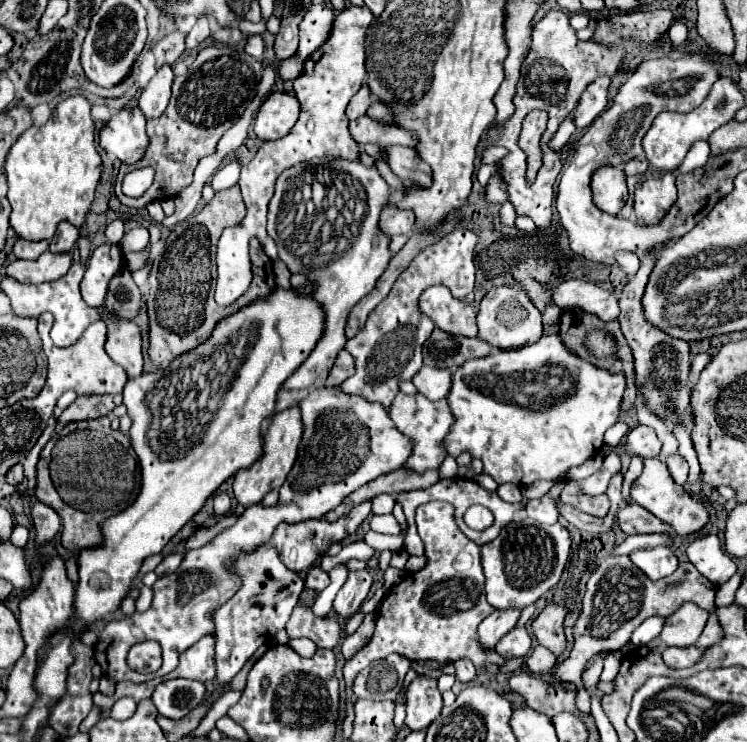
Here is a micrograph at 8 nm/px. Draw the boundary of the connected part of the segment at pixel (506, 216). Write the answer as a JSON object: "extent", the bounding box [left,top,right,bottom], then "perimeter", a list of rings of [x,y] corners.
{"extent":[499,201,517,227],"perimeter":[[[509,201],[505,205],[501,205],[501,209],[499,209],[501,223],[505,223],[507,227],[515,227],[515,217],[517,217],[517,213],[513,211],[513,205],[509,205]]]}

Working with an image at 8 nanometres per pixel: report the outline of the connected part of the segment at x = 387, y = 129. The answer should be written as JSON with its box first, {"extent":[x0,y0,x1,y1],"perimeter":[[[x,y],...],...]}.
{"extent":[349,115,415,147],"perimeter":[[[363,115],[363,117],[355,119],[355,121],[351,121],[349,129],[351,129],[353,139],[355,139],[359,145],[375,143],[375,145],[379,145],[379,147],[387,147],[387,145],[407,145],[407,147],[415,147],[415,143],[413,143],[415,137],[413,137],[413,133],[407,133],[407,131],[401,131],[399,127],[389,125],[389,123],[371,119],[369,115]]]}

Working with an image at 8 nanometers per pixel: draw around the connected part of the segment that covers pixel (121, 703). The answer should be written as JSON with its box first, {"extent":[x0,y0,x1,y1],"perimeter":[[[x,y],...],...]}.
{"extent":[111,697,137,721],"perimeter":[[[121,697],[119,701],[115,701],[115,705],[111,707],[111,717],[113,719],[119,719],[119,721],[123,721],[123,719],[129,719],[133,713],[135,713],[135,709],[137,709],[137,703],[131,699],[131,697]]]}

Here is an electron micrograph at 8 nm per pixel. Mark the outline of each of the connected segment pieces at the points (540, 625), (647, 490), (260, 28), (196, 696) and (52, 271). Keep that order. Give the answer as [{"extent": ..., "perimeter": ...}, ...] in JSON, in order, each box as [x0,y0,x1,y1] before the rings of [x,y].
[{"extent":[531,603,569,655],"perimeter":[[[549,603],[531,623],[531,631],[537,637],[537,641],[555,655],[561,655],[565,651],[563,619],[567,611],[569,609],[561,603]]]},{"extent":[631,459,709,537],"perimeter":[[[645,459],[643,461],[643,473],[631,485],[631,497],[635,503],[639,503],[641,507],[645,507],[653,515],[657,515],[661,521],[669,523],[679,537],[687,537],[687,535],[697,533],[701,527],[705,527],[705,523],[709,519],[705,505],[695,501],[693,497],[689,497],[683,487],[673,483],[673,479],[667,471],[667,465],[661,463],[659,459]]]},{"extent":[239,19,266,36],"perimeter":[[[262,19],[258,23],[252,23],[242,20],[239,24],[239,29],[244,35],[251,36],[254,34],[263,34],[266,31],[266,22]]]},{"extent":[153,679,205,719],"perimeter":[[[171,679],[157,685],[153,703],[157,711],[169,719],[185,717],[205,697],[205,685],[191,679]]]},{"extent":[7,251,73,283],"perimeter":[[[45,251],[39,259],[27,261],[27,259],[15,259],[7,265],[7,275],[15,277],[21,283],[43,283],[43,281],[55,281],[63,277],[73,263],[73,255],[69,253],[51,253]]]}]

